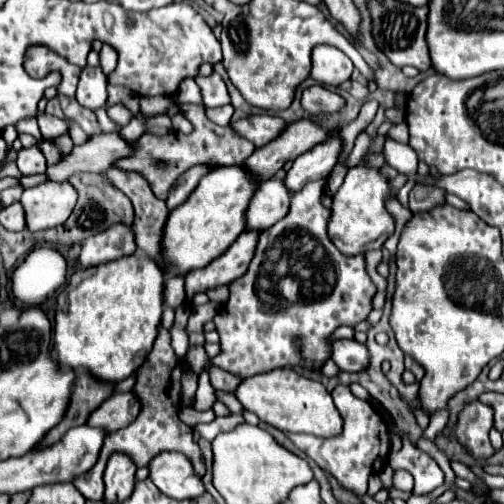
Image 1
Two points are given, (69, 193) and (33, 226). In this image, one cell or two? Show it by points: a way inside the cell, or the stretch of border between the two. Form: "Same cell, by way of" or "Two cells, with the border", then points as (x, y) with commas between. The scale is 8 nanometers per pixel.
Same cell, by way of (46, 215)

